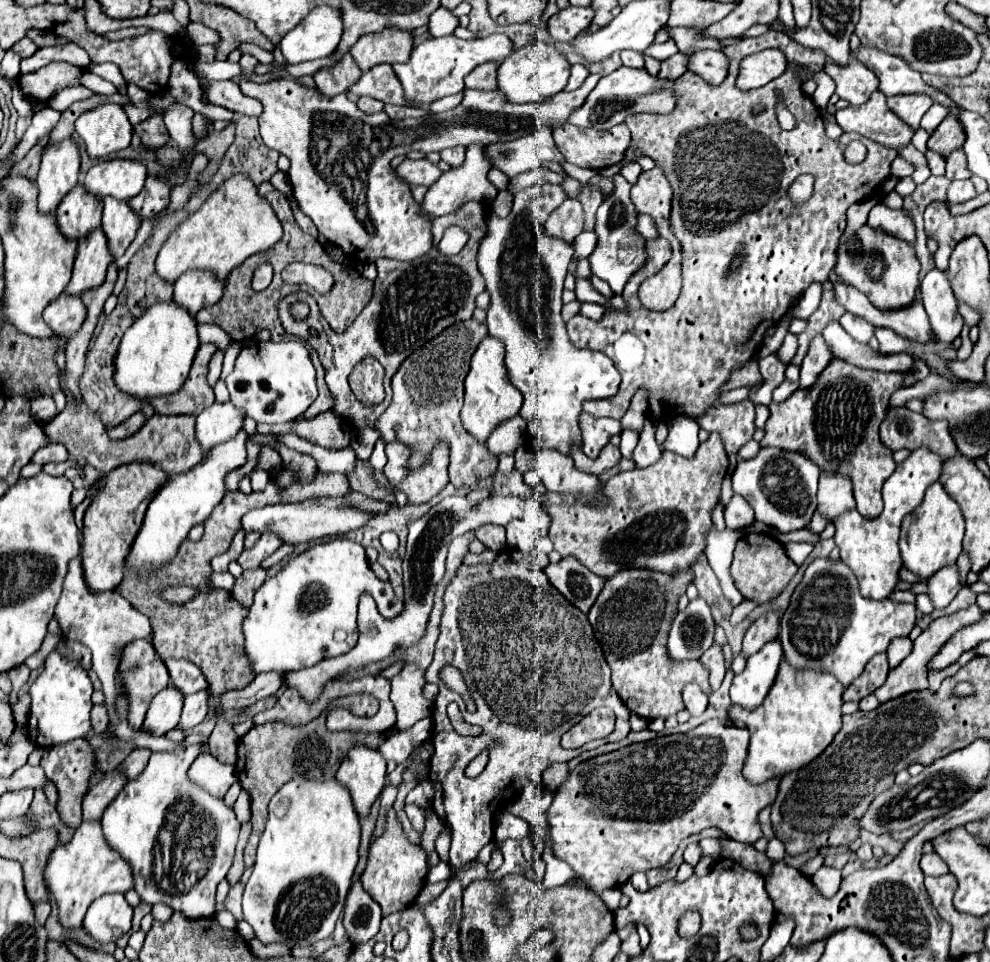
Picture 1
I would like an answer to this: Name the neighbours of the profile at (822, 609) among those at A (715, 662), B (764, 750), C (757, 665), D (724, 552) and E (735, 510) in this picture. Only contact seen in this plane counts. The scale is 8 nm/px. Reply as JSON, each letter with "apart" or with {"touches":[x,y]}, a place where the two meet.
{"A":"apart","B":{"touches":[816,670]},"C":{"touches":[781,648]},"D":"apart","E":"apart"}

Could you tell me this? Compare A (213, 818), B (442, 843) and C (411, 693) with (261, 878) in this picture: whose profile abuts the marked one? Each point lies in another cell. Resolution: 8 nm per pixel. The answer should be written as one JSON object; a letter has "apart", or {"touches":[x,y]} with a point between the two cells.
{"A":"apart","B":"apart","C":"apart"}

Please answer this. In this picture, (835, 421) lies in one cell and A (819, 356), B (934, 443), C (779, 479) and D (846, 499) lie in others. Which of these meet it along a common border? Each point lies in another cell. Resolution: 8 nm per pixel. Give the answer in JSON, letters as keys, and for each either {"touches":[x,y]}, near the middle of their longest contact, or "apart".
{"A":{"touches":[817,376]},"B":{"touches":[879,434]},"C":{"touches":[795,451]},"D":{"touches":[849,479]}}

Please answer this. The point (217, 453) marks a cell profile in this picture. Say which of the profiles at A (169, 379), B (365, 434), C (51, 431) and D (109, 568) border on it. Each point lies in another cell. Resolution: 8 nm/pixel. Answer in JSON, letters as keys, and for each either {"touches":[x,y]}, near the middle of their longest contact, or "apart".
{"A":"apart","B":"apart","C":{"touches":[190,469]},"D":{"touches":[142,523]}}

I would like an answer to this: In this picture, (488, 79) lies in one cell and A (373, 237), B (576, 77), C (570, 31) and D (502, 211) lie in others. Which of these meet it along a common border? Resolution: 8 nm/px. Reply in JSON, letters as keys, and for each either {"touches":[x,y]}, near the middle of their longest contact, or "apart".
{"A":{"touches":[481,89]},"B":"apart","C":"apart","D":"apart"}

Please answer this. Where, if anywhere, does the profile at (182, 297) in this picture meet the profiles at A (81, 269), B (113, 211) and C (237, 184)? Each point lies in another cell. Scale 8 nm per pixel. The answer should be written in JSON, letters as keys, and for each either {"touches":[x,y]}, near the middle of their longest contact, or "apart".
{"A":"apart","B":"apart","C":{"touches":[201,268]}}

